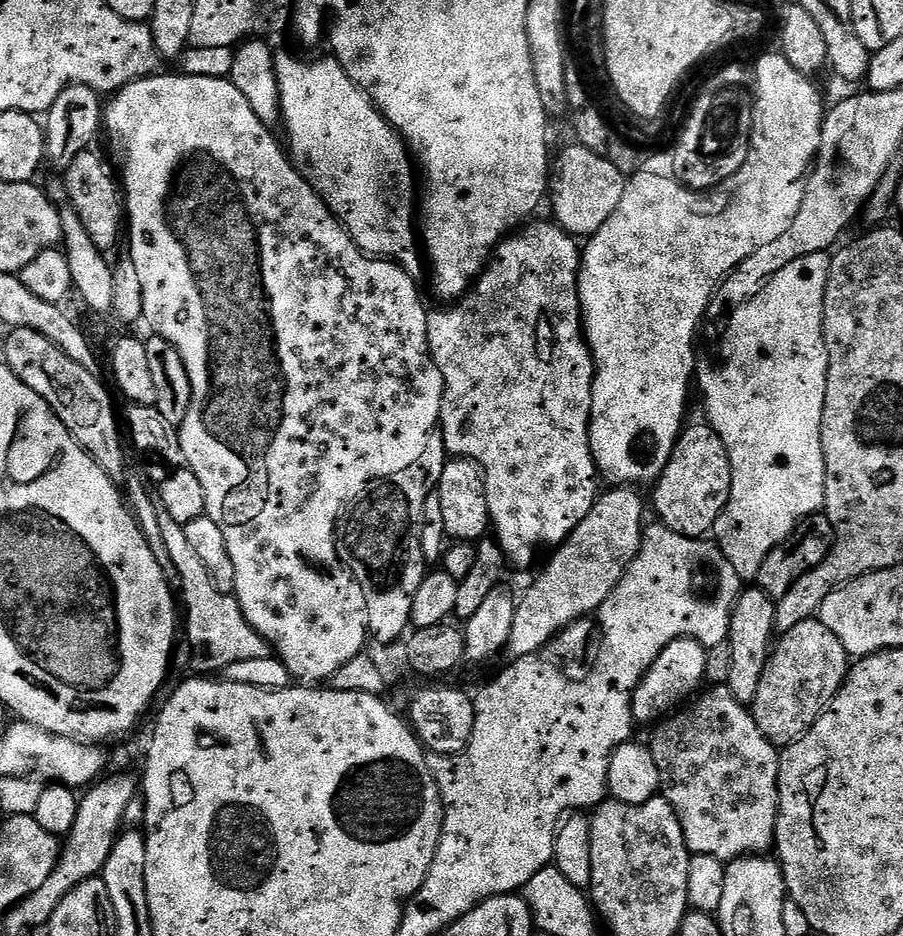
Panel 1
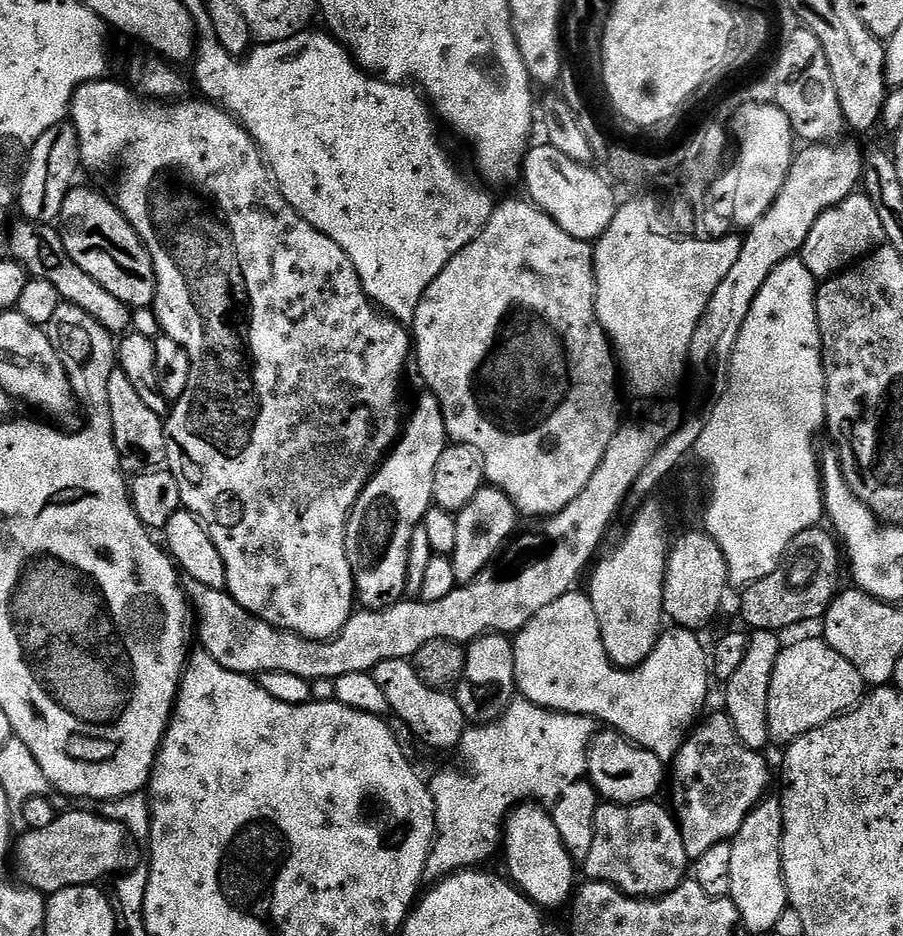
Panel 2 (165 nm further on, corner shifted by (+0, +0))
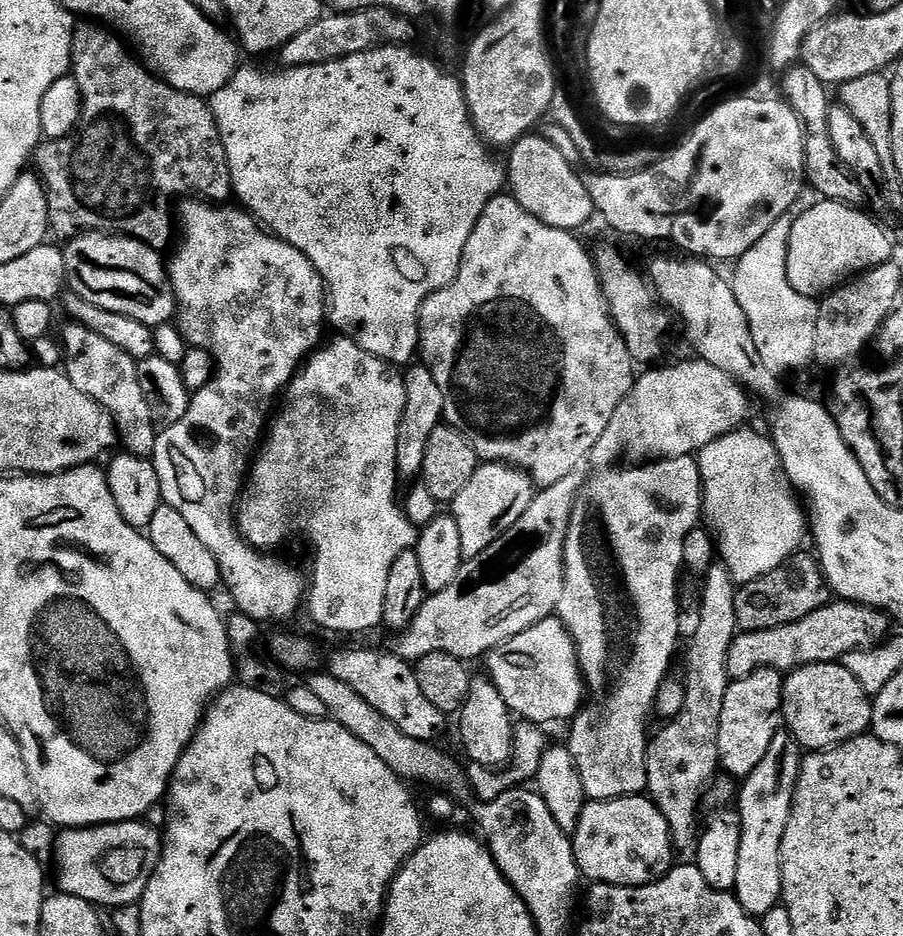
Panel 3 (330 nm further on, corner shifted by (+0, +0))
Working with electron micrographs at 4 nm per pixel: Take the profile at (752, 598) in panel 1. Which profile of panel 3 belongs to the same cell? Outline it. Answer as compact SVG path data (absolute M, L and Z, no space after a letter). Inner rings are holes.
M763 668L750 678L742 678L729 683L726 690L726 702L722 702L722 722L718 734L720 751L720 768L729 777L743 778L749 776L766 758L774 734L782 731L784 722L784 678L785 673L776 668Z

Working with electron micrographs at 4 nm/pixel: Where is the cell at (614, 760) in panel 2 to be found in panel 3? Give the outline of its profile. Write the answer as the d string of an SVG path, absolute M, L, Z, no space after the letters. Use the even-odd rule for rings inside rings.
M683 456L682 458L674 458L673 460L658 460L655 462L644 462L639 466L632 466L636 468L624 468L625 466L613 466L610 468L605 468L603 470L597 471L595 473L596 477L585 486L584 490L579 492L575 497L574 505L572 507L572 522L568 527L568 545L564 548L564 593L560 599L560 606L558 609L558 618L563 621L563 623L568 628L569 632L572 633L572 637L576 639L576 646L580 653L580 663L582 665L582 671L584 673L584 679L586 681L587 687L596 695L596 701L591 704L591 702L585 703L581 707L580 711L576 713L574 719L571 721L570 727L572 727L572 733L569 734L568 740L566 740L566 747L572 752L572 757L574 762L578 766L580 771L580 777L582 778L582 784L584 786L585 797L589 801L593 800L613 800L619 796L635 796L637 794L643 793L648 786L648 745L650 743L650 731L648 732L648 719L652 716L652 707L656 704L656 695L660 692L660 683L668 676L668 667L672 664L672 655L676 652L676 642L681 639L679 634L679 614L682 611L682 605L676 601L676 583L680 580L680 570L685 567L683 558L683 544L686 542L686 536L694 531L695 528L701 523L702 520L702 509L704 506L704 483L700 477L700 466L699 463L693 457Z

